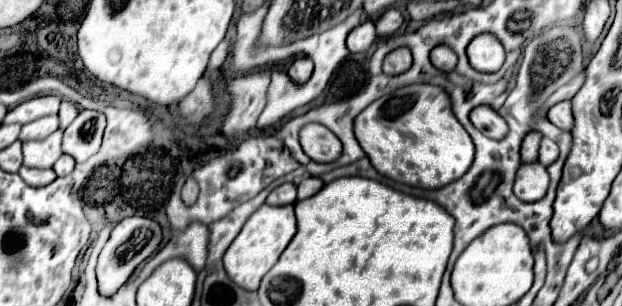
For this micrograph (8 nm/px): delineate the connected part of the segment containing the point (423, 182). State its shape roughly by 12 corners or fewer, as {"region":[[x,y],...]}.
{"region":[[401,86],[355,118],[379,174],[427,190],[475,156],[449,94]]}

